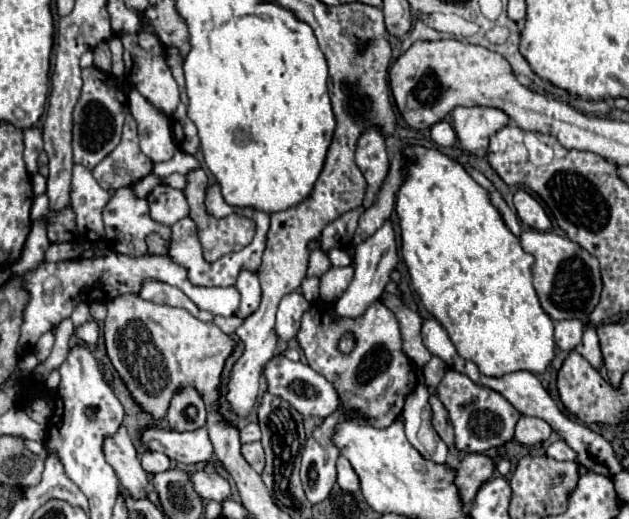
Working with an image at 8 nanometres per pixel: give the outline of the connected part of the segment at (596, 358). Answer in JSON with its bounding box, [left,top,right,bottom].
[576,327,602,369]

